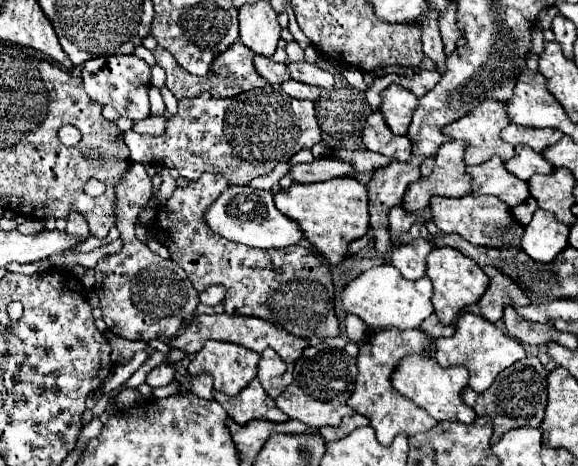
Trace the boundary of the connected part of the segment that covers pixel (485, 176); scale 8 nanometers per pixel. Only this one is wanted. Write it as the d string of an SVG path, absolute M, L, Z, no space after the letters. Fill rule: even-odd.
M491 157L481 165L467 167L467 173L473 177L473 193L495 195L509 203L509 207L521 205L531 197L527 181L521 181L509 173L505 169L505 161L499 157Z

